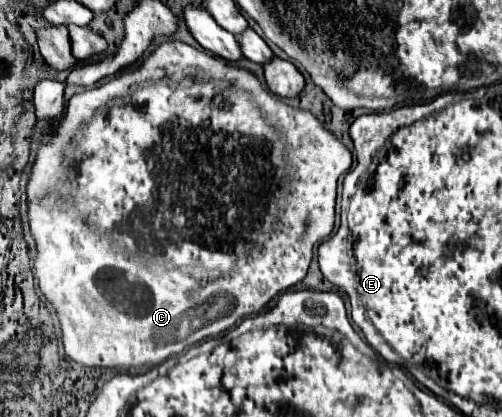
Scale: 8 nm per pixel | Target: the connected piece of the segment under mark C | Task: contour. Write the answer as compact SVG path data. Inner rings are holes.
M167 40L167 42L159 44L159 46L157 46L157 48L155 48L149 56L147 56L147 60L145 60L145 62L141 62L139 66L131 68L129 72L125 72L125 74L117 76L115 80L109 80L109 82L107 82L107 84L103 84L101 88L88 89L85 92L75 94L69 100L65 114L63 114L63 116L61 116L58 120L54 121L54 126L55 132L53 132L53 134L44 135L41 142L39 142L36 160L31 168L29 182L26 186L29 226L31 226L31 234L33 234L33 238L35 238L35 244L37 244L35 276L37 276L37 280L39 280L39 290L41 290L41 294L45 296L45 300L47 300L47 302L55 308L55 312L57 312L59 326L61 326L61 334L63 334L65 354L67 354L73 362L79 362L79 364L85 364L85 366L104 367L109 369L151 368L151 366L157 366L157 364L161 364L163 360L167 360L169 356L183 352L187 346L193 346L193 344L197 344L197 342L199 342L199 340L203 340L203 338L217 336L217 334L221 334L227 330L227 328L235 326L235 324L237 324L237 320L241 320L243 316L259 314L259 312L261 312L261 310L263 310L263 308L265 308L265 306L267 306L267 304L269 304L275 296L283 294L285 290L289 290L291 286L295 286L297 282L301 282L301 280L307 276L307 268L309 268L309 262L311 262L311 258L313 258L313 246L315 246L315 242L317 242L317 240L323 240L323 238L325 238L325 236L329 236L329 234L331 234L331 230L333 230L333 222L335 222L335 190L337 190L337 180L339 180L339 176L341 176L341 174L345 174L345 172L351 168L351 162L353 162L353 156L351 156L349 148L347 148L347 146L345 146L345 144L343 144L343 142L341 142L335 134L331 134L331 132L329 132L329 130L327 130L327 128L325 128L325 126L317 120L317 116L315 116L315 114L311 114L309 110L293 108L293 106L289 106L289 104L281 102L281 98L279 98L279 96L275 96L275 94L271 94L267 87L261 84L259 79L253 73L247 72L247 70L243 70L243 68L237 68L235 63L227 61L221 57L216 57L211 53L209 54L209 52L208 54L207 52L199 52L199 50L195 50L195 48L187 46L187 44L179 42L179 40ZM181 74L197 74L199 78L189 76L189 78L183 78L183 80L171 80L171 78L181 78ZM139 82L147 82L147 84L137 86L137 88L135 88L133 92L129 92L127 96L121 96L121 94L125 94L129 88L133 88L133 86L135 86L135 84L139 84ZM135 218L141 218L141 220L139 220L139 224L149 224L149 222L151 222L151 226L163 226L163 246L161 246L161 248L157 250L157 254L155 254L155 256L151 256L149 260L147 260L147 258L141 258L141 256L125 254L123 250L119 250L119 248L115 246L115 244L119 244L119 246L121 246L121 248L125 248L127 252L135 252L135 254L139 254L139 252L137 252L137 250L139 250L137 240L135 240L135 236L133 236L133 234L131 234L131 230L129 230L129 226L135 226Z

